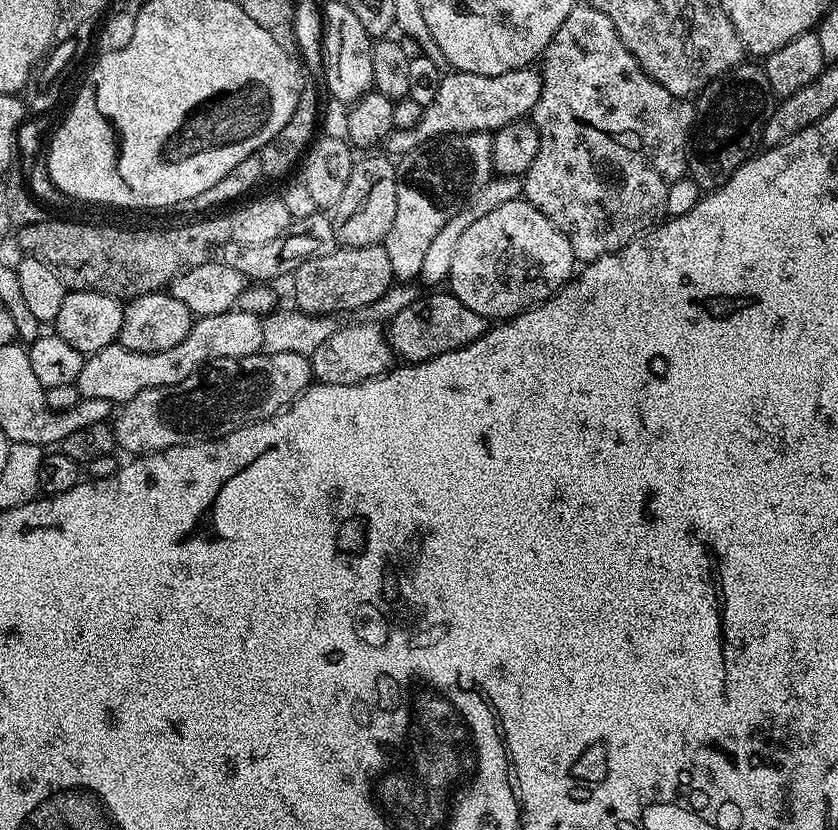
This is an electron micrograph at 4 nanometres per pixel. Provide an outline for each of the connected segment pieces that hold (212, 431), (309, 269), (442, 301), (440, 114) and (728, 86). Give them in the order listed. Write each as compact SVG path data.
M261 350L254 356L218 358L211 364L199 368L194 374L190 374L190 378L186 378L180 384L151 388L142 390L142 394L134 394L134 398L130 398L115 413L116 442L121 449L125 448L126 451L132 452L128 454L147 454L183 444L216 440L219 436L236 432L248 424L256 424L260 420L267 420L269 416L275 416L289 402L297 400L313 380L312 361L302 354Z
M380 242L340 246L335 252L310 258L296 268L291 280L296 287L295 307L312 316L337 314L347 308L366 309L378 302L394 283L390 254Z
M432 290L429 296L417 295L406 310L399 314L394 314L394 318L387 321L386 339L391 346L393 353L400 356L401 361L408 364L421 364L424 360L438 358L438 354L446 354L450 350L465 348L470 342L482 338L482 334L488 331L490 321L482 314L474 314L470 306L465 306L463 302L458 302L458 298L453 296L451 291Z
M529 66L506 70L506 74L493 76L455 70L441 75L438 94L434 102L424 105L422 118L413 128L397 128L389 132L382 141L383 151L399 158L437 136L449 136L459 132L495 133L496 129L505 128L515 120L525 119L529 114L535 113L536 103L544 89L543 75L534 69L535 67Z
M741 62L717 80L711 80L695 97L696 119L688 138L688 170L702 190L724 185L761 147L764 123L774 107L770 78L759 63Z

